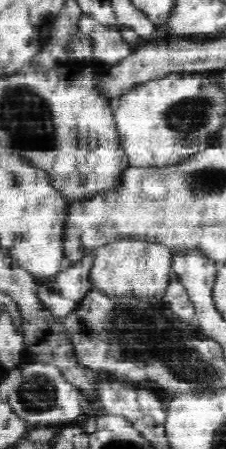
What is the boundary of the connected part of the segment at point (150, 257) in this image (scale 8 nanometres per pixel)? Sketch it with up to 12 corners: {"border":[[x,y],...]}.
{"border":[[118,238],[102,245],[91,282],[112,296],[162,299],[172,251]]}

